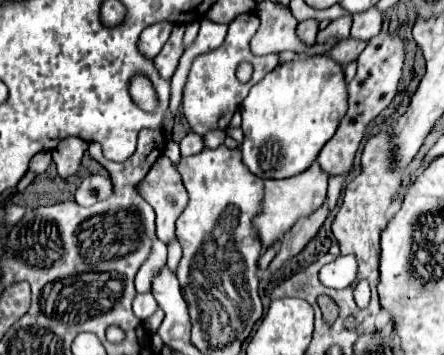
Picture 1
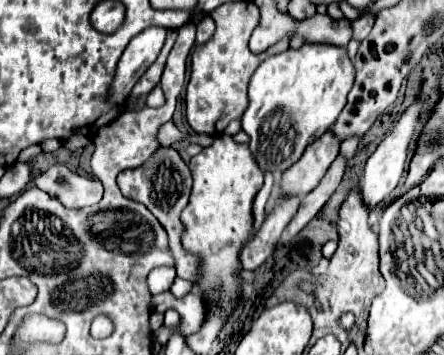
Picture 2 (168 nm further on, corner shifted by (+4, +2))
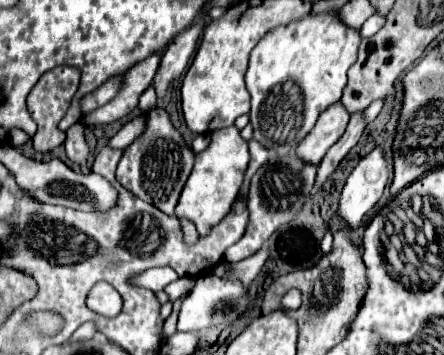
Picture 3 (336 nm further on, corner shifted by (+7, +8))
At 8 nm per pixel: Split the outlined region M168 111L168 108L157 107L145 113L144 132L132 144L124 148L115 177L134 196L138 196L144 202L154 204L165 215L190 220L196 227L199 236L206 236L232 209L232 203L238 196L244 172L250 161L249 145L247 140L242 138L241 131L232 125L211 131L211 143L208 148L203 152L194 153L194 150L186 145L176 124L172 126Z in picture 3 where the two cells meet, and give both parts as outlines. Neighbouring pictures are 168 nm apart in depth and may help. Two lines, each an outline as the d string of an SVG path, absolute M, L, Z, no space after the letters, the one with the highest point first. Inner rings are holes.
M157 107L145 113L144 132L124 148L115 177L134 196L154 204L165 215L175 217L176 203L195 164L195 153L186 145L176 124L172 126L168 111L168 108Z
M236 126L220 128L210 133L211 143L208 148L195 153L195 164L175 209L175 217L193 222L199 236L209 234L229 214L250 161L249 145Z

